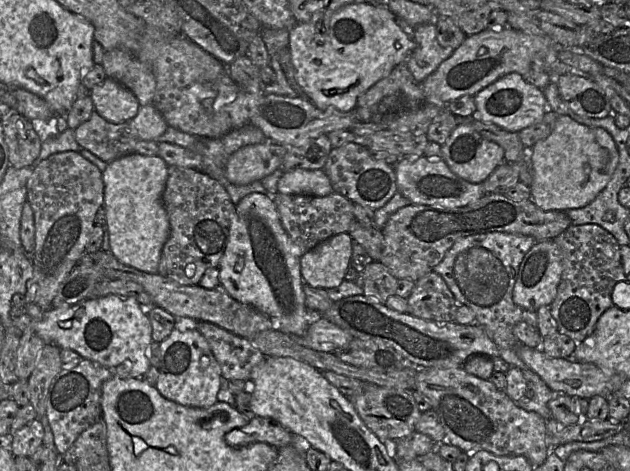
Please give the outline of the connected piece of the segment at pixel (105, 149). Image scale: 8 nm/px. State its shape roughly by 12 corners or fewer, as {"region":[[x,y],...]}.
{"region":[[95,111],[74,130],[83,149],[106,163],[133,153],[128,122]]}

